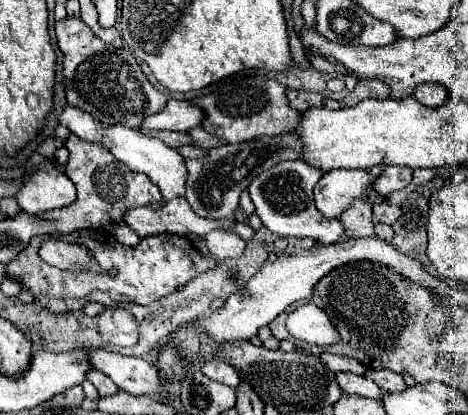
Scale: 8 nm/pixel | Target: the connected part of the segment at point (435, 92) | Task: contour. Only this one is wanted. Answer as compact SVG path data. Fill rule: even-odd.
M422 83L414 89L414 97L426 107L438 107L448 99L448 91L438 83Z

